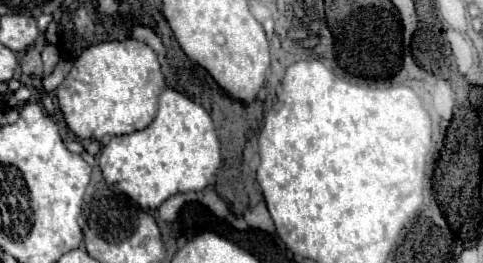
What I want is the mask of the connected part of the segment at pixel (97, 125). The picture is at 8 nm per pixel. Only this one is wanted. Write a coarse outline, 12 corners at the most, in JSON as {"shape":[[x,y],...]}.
{"shape":[[127,38],[85,48],[57,100],[75,136],[149,126],[165,78]]}

